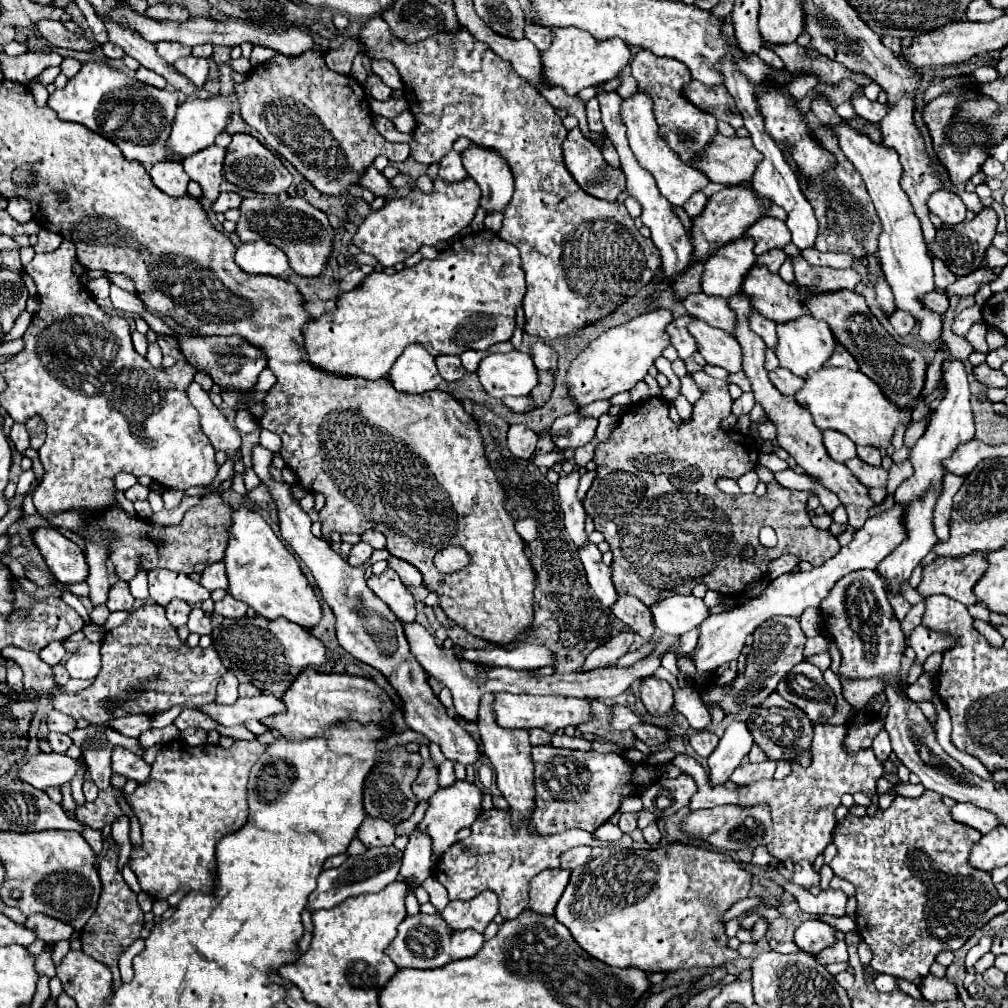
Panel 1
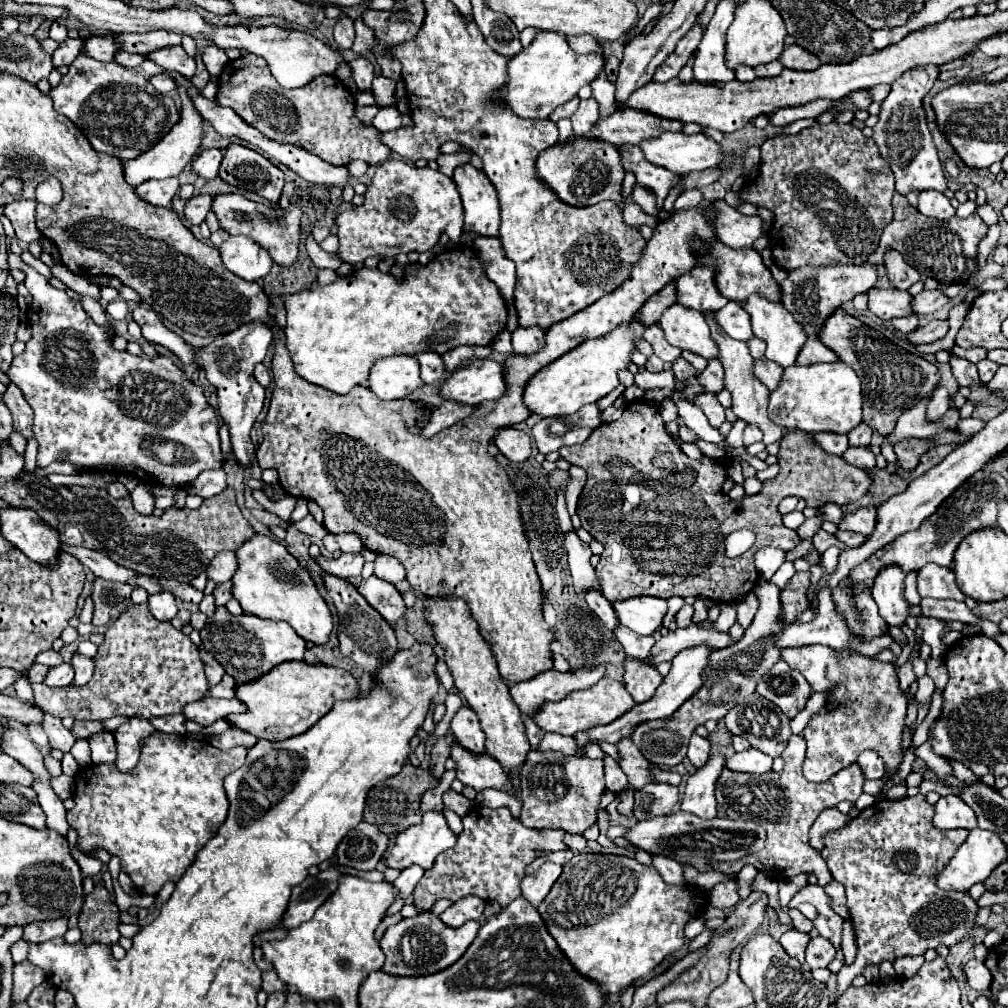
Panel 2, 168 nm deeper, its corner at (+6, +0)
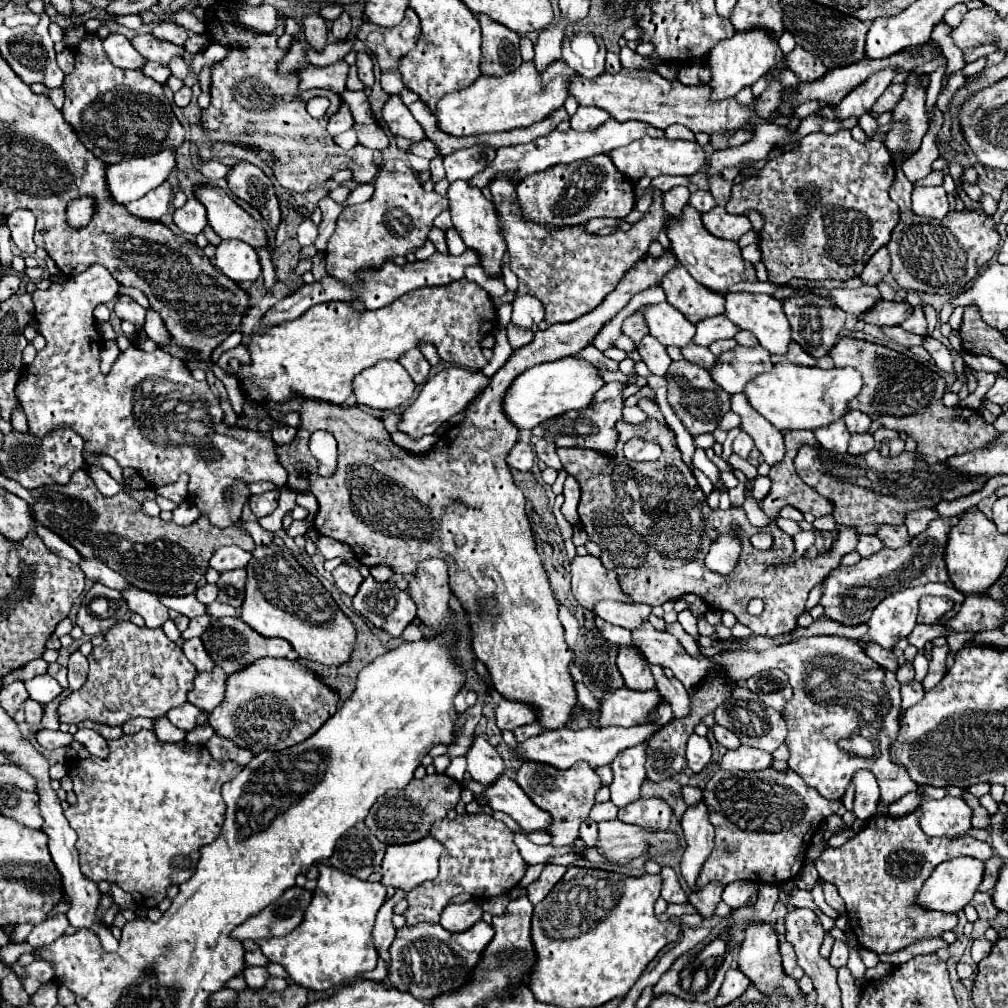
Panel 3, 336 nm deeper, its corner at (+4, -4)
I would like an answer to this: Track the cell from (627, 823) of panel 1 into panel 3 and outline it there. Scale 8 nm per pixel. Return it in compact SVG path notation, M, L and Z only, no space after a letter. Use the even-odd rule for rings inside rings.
M645 742L627 748L615 756L611 762L613 782L611 782L611 802L615 806L627 806L639 800L639 788L645 780Z

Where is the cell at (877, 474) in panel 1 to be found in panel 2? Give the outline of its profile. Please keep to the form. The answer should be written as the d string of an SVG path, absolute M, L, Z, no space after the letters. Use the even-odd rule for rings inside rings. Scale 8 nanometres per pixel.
M849 446L843 454L843 458L857 468L873 468L875 466L875 454L871 452L871 448L865 446Z

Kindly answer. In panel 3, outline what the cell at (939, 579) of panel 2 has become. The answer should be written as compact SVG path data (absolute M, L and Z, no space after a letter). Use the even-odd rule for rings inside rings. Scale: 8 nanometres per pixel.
M923 596L919 600L919 624L935 624L945 612L953 608L953 600L945 596Z

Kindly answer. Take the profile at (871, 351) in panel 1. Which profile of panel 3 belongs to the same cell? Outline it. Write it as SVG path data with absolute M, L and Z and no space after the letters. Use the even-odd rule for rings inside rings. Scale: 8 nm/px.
M839 338L829 354L837 368L853 366L863 376L863 388L859 396L851 402L851 408L861 410L871 418L881 416L881 426L911 436L917 442L915 454L929 464L945 462L949 456L977 450L983 444L993 442L995 436L999 436L993 424L987 424L977 410L961 406L945 408L941 402L945 392L945 380L927 366L887 346L857 338Z

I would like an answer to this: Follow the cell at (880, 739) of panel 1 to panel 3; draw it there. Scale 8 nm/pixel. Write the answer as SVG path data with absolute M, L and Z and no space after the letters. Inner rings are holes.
M857 772L853 776L853 786L855 786L855 816L859 820L867 820L875 814L877 802L879 802L879 784L871 772Z

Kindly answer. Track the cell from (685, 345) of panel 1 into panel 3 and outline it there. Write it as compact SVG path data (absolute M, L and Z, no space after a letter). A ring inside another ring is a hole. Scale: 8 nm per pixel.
M647 334L647 336L639 342L637 350L639 350L643 362L649 366L649 370L651 370L653 374L665 376L665 372L667 372L667 368L669 368L669 364L671 364L671 358L669 358L665 346L659 344L659 340L655 340L653 336Z

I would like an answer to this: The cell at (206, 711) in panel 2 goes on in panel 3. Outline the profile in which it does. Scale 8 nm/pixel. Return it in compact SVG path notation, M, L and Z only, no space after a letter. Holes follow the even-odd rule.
M187 702L187 704L183 704L183 706L177 706L177 708L171 708L169 712L167 712L167 718L171 720L171 724L175 724L177 728L181 728L181 730L193 730L195 726L197 726L197 718L203 714L203 710L201 708L197 708L197 706L193 706L191 702Z

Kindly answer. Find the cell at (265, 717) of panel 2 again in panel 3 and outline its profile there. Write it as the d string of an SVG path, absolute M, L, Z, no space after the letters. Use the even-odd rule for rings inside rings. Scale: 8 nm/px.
M265 658L227 678L225 700L211 712L207 722L215 734L259 754L263 750L283 750L307 740L335 714L337 706L339 694L315 670L285 658Z

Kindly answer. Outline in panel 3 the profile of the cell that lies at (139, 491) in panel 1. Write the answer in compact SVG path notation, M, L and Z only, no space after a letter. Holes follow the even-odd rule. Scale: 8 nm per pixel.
M91 464L91 478L97 484L97 488L105 494L105 496L113 496L121 490L121 484L117 484L105 470L101 470L97 464Z

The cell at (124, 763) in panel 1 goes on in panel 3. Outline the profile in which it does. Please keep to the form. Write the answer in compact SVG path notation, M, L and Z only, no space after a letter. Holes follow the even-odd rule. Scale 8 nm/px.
M81 728L81 730L75 734L75 740L81 742L81 744L85 744L85 748L87 748L93 756L97 756L97 758L107 758L109 746L107 746L107 740L105 740L99 732Z

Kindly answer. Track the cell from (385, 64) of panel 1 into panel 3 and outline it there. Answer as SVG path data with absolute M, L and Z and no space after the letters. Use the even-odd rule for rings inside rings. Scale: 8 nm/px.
M391 94L387 98L387 102L383 104L383 120L393 134L411 138L415 142L425 138L423 128L419 126L419 122L413 118L409 108L401 102L401 98L397 94Z

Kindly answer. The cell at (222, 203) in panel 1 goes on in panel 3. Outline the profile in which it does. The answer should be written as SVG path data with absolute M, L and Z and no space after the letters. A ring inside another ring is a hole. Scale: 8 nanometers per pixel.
M189 198L185 202L185 206L179 208L173 214L173 220L175 220L175 224L179 226L181 232L201 234L203 228L207 226L207 216L205 214L207 214L207 210L203 208L203 204L197 198Z

